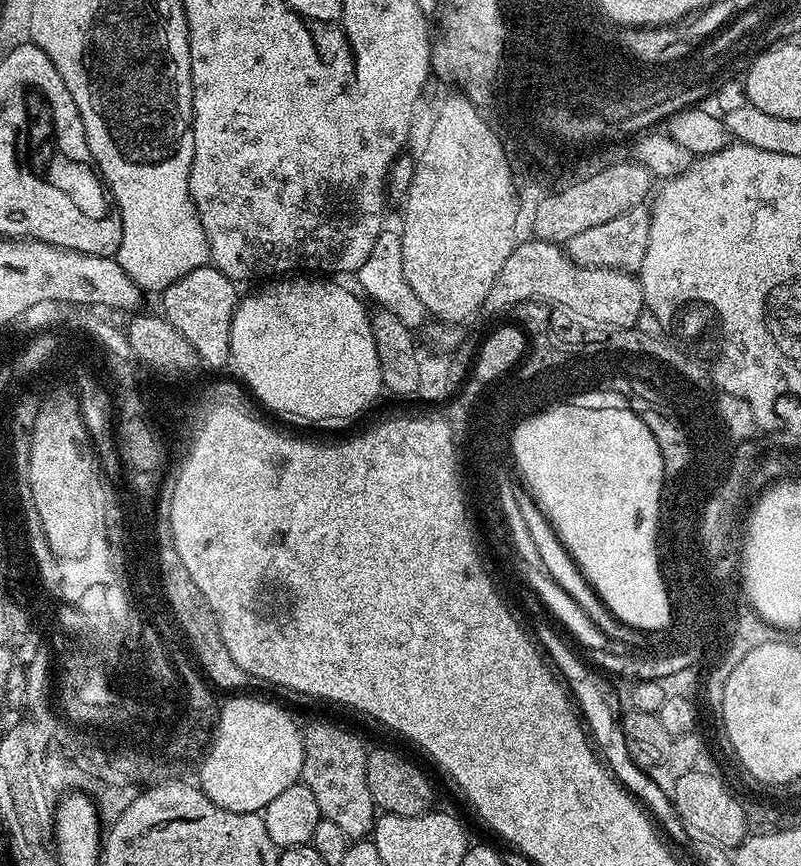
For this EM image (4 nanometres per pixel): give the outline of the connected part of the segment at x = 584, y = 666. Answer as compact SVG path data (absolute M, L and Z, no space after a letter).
M555 627L549 631L544 630L534 643L536 647L540 649L540 654L543 656L545 664L547 664L566 685L567 691L570 693L571 699L574 701L575 707L578 709L579 715L586 725L586 731L590 737L591 743L594 745L595 751L598 753L601 761L606 765L608 771L615 776L621 788L635 797L635 799L647 809L651 819L655 821L661 829L664 827L665 833L663 832L663 835L665 837L668 835L669 838L667 837L667 839L671 841L673 845L680 844L683 840L687 841L689 839L688 831L684 829L684 824L680 820L678 810L672 805L671 795L669 795L665 789L663 792L663 790L648 777L651 775L634 762L634 758L626 746L624 726L621 717L618 715L618 712L616 716L615 710L612 709L612 704L608 701L608 696L604 693L603 686L600 685L598 678L600 676L597 675L581 657L580 661L579 658L564 645L564 640L559 636L559 633L560 632L557 631Z

